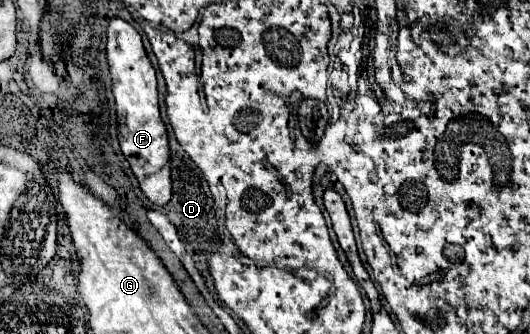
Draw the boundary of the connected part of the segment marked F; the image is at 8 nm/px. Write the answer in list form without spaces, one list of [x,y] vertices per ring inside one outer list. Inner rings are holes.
[[[110,18],[106,30],[106,58],[112,74],[112,94],[118,116],[118,142],[124,158],[130,164],[144,196],[158,206],[164,206],[172,196],[170,152],[164,122],[160,118],[156,72],[146,56],[140,34],[122,18]]]

